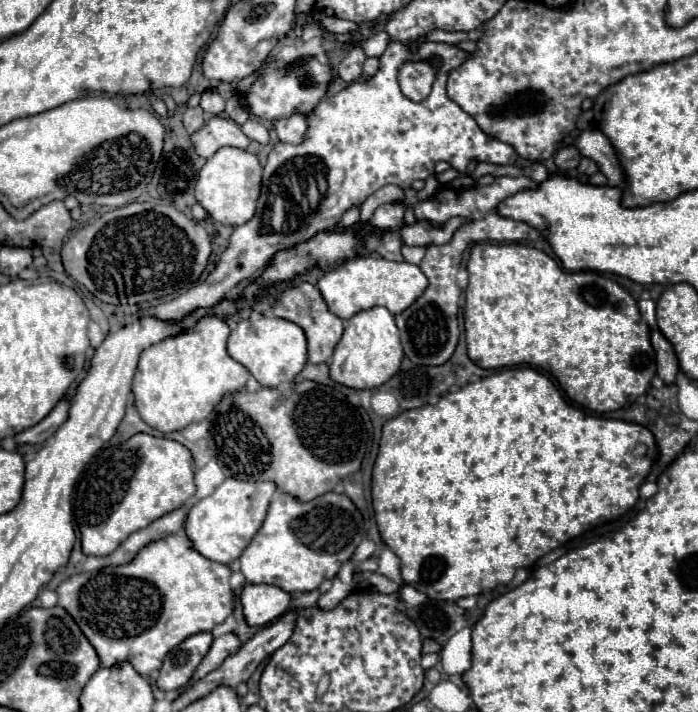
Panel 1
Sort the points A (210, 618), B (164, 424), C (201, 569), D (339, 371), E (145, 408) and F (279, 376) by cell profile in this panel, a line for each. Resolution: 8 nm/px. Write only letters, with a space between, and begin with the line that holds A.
A C
B E
D
F

